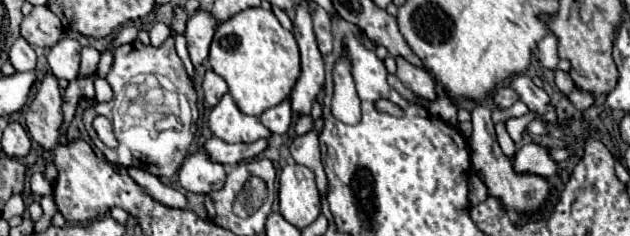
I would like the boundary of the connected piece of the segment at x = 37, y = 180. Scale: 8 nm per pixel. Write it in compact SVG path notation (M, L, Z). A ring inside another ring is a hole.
M35 172L35 174L31 176L29 186L31 186L33 194L37 194L37 196L45 196L45 194L51 194L51 192L53 192L51 184L45 180L45 176L43 176L41 172Z

